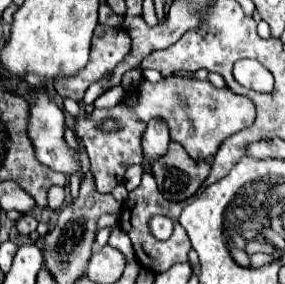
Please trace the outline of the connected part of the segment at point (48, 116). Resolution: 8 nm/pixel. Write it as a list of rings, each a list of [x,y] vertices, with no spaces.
[[[36,95],[28,99],[30,103],[30,123],[28,135],[34,143],[36,157],[44,165],[64,175],[72,175],[78,165],[72,157],[70,147],[64,143],[64,111],[50,99],[38,101]]]

